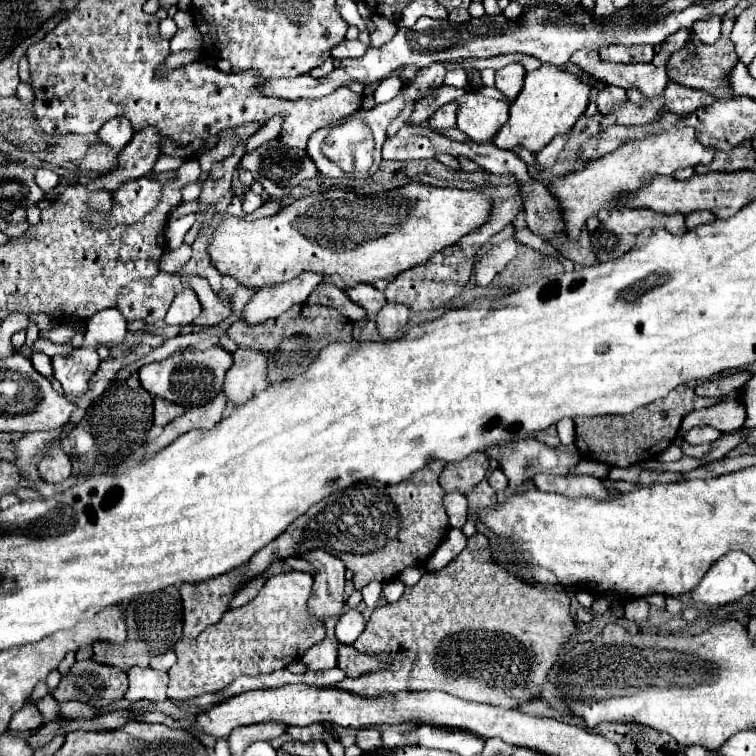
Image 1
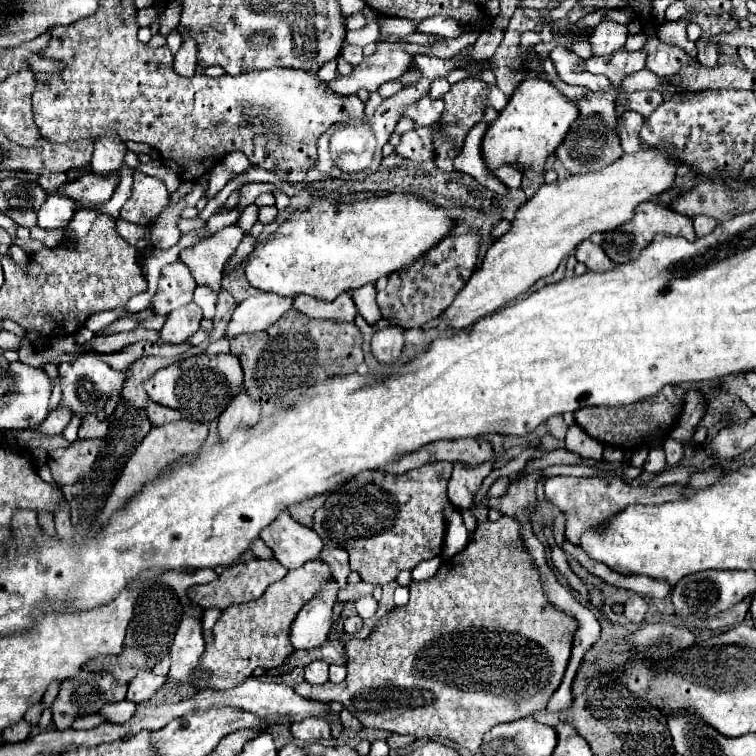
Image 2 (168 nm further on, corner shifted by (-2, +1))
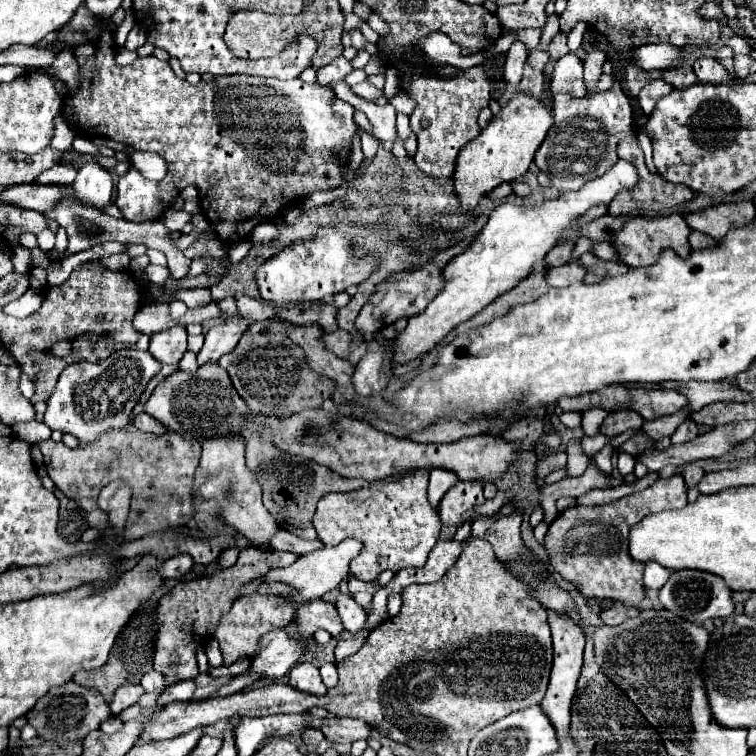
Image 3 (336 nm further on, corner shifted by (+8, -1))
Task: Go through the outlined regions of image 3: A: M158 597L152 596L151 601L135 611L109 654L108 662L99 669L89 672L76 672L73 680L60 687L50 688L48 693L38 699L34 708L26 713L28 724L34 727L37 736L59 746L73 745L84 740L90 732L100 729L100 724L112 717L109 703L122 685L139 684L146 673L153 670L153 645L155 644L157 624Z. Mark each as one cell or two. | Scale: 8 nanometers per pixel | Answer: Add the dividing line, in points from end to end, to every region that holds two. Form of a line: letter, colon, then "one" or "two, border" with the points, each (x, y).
A: two, border (73, 679), (78, 684), (94, 688), (108, 704)

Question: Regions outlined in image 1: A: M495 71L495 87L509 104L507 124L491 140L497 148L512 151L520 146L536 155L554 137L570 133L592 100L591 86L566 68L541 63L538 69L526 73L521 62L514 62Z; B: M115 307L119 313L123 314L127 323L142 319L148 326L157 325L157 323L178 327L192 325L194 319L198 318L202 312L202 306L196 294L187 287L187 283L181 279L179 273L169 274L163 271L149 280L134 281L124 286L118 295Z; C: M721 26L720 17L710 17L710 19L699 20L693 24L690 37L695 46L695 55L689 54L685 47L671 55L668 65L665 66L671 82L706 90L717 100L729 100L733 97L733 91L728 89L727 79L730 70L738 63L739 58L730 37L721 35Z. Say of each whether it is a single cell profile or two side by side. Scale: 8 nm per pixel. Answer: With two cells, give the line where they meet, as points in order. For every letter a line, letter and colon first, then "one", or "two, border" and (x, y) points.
A: two, border (526, 73), (523, 77), (520, 91), (509, 105)
B: two, border (186, 286), (173, 298), (162, 322)
C: two, border (691, 33), (702, 43), (707, 44), (717, 40), (720, 34)

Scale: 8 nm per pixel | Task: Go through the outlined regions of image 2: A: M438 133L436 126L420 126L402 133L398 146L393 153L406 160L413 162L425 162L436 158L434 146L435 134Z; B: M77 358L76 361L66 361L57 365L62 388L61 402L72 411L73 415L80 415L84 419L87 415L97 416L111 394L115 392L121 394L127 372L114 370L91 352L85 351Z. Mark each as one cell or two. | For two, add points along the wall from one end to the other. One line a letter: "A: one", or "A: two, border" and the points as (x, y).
A: one
B: one

